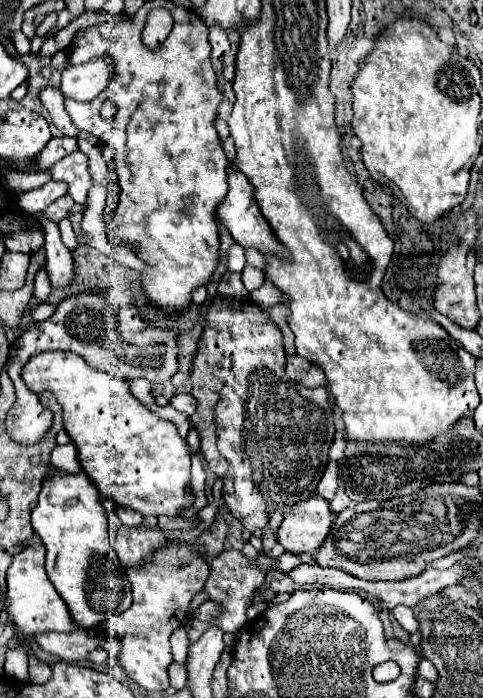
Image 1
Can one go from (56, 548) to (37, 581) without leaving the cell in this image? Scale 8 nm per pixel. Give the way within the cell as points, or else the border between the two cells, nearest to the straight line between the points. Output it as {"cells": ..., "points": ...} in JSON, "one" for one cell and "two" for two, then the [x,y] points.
{"cells":"two","points":[[42,542],[46,547],[46,570],[49,581],[51,581],[57,593],[67,604],[74,622]]}

